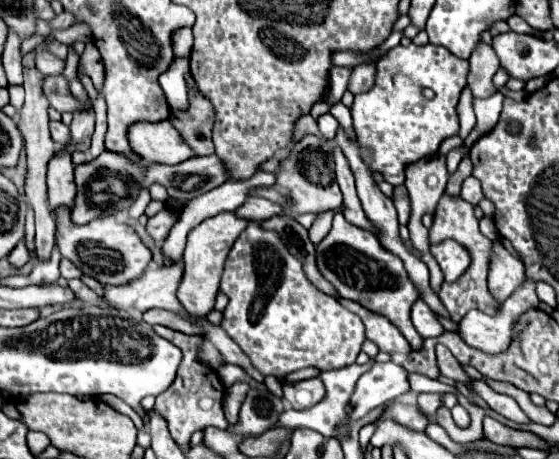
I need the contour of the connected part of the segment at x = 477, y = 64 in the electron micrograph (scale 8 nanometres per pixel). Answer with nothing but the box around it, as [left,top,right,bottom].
[467,43,500,97]

